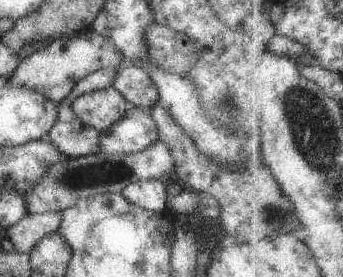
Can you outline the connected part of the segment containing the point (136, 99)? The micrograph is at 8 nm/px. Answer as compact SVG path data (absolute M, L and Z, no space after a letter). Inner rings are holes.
M125 65L114 77L113 88L120 93L129 105L149 111L158 101L155 84L149 74L133 65Z

